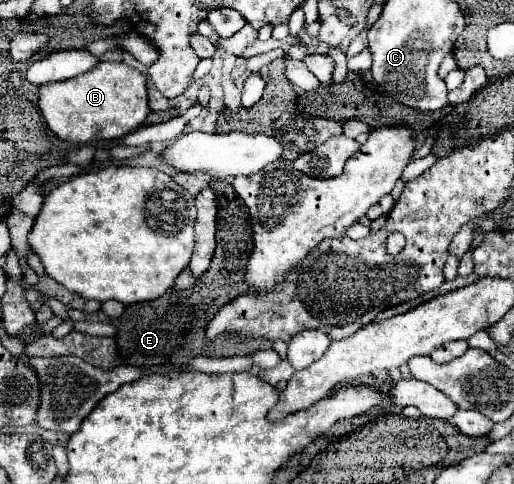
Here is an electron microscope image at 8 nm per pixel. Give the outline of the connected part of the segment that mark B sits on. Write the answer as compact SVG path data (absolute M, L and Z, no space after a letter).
M99 63L79 77L41 85L39 111L47 127L63 141L117 139L135 131L149 113L145 77L125 63Z

